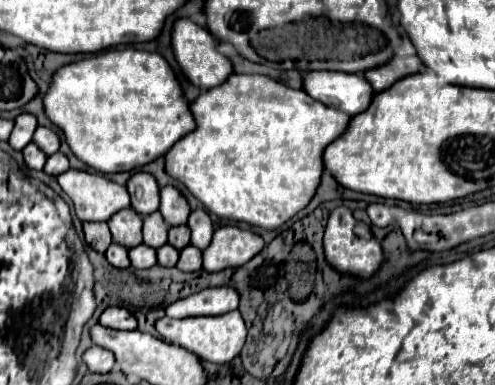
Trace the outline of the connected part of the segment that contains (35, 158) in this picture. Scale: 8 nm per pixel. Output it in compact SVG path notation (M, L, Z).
M29 143L21 153L23 153L25 165L27 165L29 169L35 169L35 171L41 171L41 169L43 169L43 165L45 165L45 161L47 161L47 155L41 153L41 149L37 149L37 145L31 145L31 143Z

